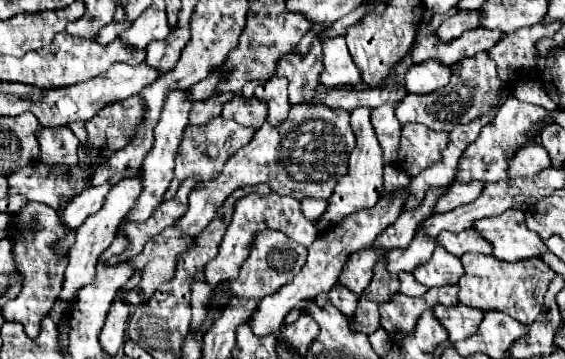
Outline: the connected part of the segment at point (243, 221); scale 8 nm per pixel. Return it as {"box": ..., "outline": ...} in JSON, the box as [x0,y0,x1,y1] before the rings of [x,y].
{"box":[205,192,315,294],"outline":[[[275,192],[269,196],[247,194],[243,200],[239,200],[239,204],[235,204],[233,220],[219,244],[219,254],[205,268],[205,282],[211,286],[213,294],[219,284],[235,280],[235,276],[239,276],[239,268],[241,268],[243,260],[247,258],[247,248],[251,244],[251,236],[255,236],[255,232],[263,232],[267,228],[279,230],[303,246],[309,246],[315,240],[315,224],[303,218],[299,200],[295,200],[291,196],[279,196]]]}

